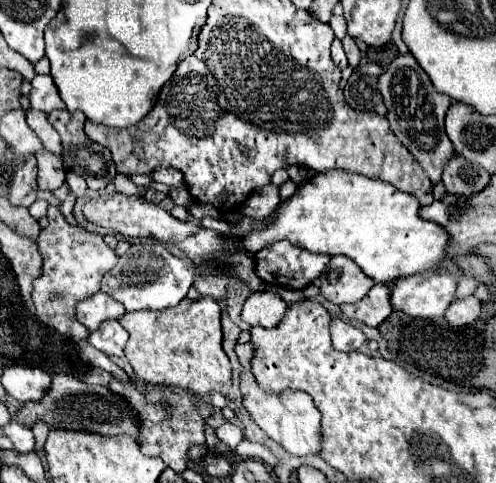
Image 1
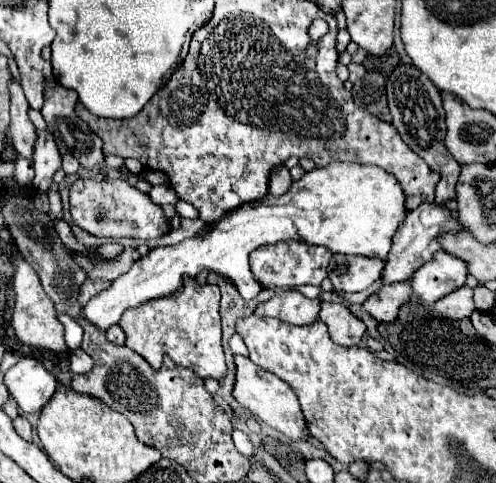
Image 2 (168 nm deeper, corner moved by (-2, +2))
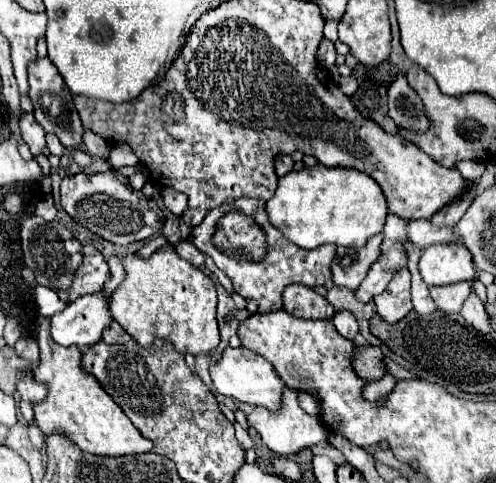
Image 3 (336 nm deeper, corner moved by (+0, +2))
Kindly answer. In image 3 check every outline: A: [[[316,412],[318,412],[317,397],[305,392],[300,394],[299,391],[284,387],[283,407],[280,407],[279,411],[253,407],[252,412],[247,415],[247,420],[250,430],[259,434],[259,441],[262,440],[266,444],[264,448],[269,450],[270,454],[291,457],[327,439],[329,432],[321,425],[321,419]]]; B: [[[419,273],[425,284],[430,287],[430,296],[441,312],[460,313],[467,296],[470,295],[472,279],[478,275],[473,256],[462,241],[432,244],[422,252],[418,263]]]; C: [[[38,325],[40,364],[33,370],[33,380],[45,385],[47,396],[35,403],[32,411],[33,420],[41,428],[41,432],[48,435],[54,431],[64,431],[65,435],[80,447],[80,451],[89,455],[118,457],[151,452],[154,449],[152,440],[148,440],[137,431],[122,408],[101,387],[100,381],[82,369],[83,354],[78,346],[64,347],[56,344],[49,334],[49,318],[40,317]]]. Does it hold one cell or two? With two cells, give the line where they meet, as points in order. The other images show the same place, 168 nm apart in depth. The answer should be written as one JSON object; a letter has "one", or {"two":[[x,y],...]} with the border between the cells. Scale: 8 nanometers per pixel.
{"A":{"two":[[300,394],[298,396],[300,406],[304,410],[315,413]]},"B":{"two":[[469,282],[463,281],[430,287]]},"C":"one"}

